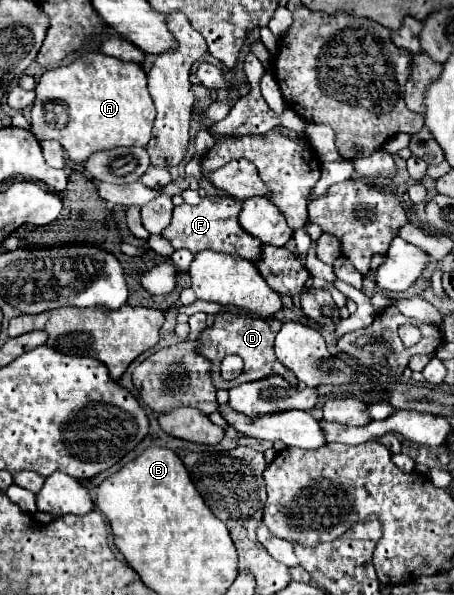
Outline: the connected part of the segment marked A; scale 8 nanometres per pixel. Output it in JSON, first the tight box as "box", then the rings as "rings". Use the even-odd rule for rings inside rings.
{"box":[31,53,155,163],"rings":[[[87,53],[67,67],[55,67],[41,75],[31,109],[31,131],[39,141],[55,139],[75,163],[85,163],[93,153],[113,147],[145,147],[151,139],[155,105],[147,91],[147,75],[137,63],[125,63],[105,53]]]}

